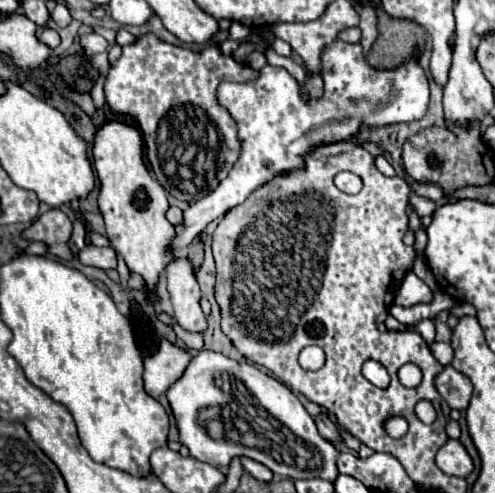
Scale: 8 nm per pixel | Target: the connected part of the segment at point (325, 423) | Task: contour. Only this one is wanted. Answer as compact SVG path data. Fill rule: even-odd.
M320 415L320 417L316 419L316 425L318 425L318 431L320 431L320 435L322 435L324 439L328 439L328 441L338 441L338 439L340 439L340 433L338 433L336 423L332 423L326 415Z

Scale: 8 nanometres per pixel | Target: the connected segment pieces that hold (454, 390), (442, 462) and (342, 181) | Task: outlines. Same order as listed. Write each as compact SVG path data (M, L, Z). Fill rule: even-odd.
M446 365L442 373L436 375L434 387L440 393L440 397L458 411L464 411L472 397L472 383L466 375L456 371L452 365Z
M448 439L448 443L444 447L440 447L440 451L436 455L436 465L446 475L454 475L454 477L466 477L474 469L474 463L472 463L468 451L464 449L464 445L458 439Z
M347 171L338 173L336 179L334 179L334 183L336 183L336 187L340 191L344 191L347 194L357 194L362 188L360 177Z

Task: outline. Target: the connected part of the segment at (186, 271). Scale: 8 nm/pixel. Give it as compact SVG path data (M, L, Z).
M178 257L174 263L170 263L166 269L166 279L176 323L186 331L204 333L204 329L208 329L208 321L200 309L202 293L188 259Z

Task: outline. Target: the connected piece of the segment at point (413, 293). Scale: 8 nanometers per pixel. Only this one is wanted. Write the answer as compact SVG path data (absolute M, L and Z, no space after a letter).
M406 273L394 303L402 307L412 307L418 303L428 303L428 301L432 301L430 287L422 279L418 279L414 273Z

